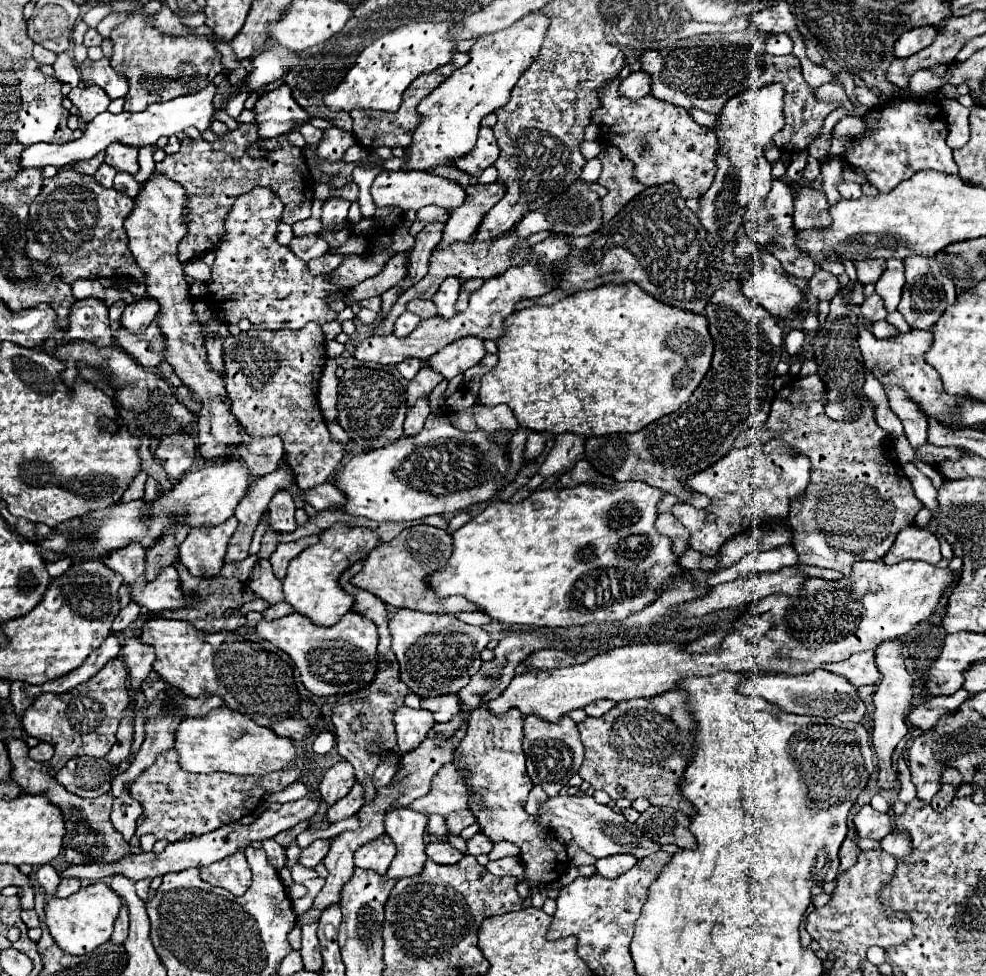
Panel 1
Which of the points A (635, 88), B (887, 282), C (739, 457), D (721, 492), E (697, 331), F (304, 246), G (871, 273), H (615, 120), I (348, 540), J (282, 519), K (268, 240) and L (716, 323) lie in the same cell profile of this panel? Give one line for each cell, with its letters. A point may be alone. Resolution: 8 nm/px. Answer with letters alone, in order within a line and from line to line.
A
B
C D
E
F
G
H
I
J
K
L

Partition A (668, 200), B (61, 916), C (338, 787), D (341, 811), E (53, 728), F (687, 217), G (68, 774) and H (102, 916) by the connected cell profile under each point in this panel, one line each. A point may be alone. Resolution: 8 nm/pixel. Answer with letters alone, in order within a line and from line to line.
A F
B H
C
D
E
G

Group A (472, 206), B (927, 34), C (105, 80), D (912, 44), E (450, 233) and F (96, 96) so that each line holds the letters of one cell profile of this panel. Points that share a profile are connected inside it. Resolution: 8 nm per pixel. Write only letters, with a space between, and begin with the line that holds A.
A E
B D
C
F

